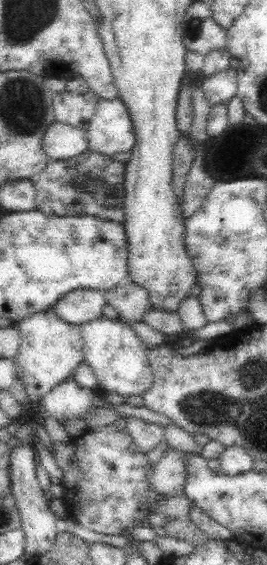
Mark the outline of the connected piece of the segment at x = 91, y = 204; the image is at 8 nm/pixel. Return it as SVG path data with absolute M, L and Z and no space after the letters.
M90 149L66 160L51 161L37 174L35 209L48 216L90 215L123 224L125 165Z

